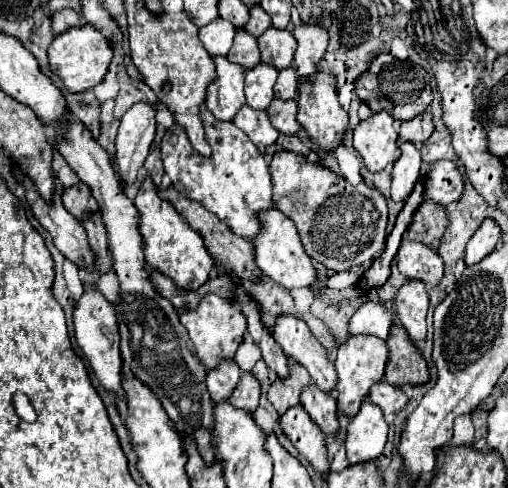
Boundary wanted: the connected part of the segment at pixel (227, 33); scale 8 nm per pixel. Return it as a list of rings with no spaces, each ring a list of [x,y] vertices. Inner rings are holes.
[[[216,18],[208,22],[204,28],[200,28],[200,42],[204,44],[210,56],[220,56],[220,54],[226,56],[232,46],[234,34],[236,34],[236,28],[232,26],[232,22],[224,18]]]

